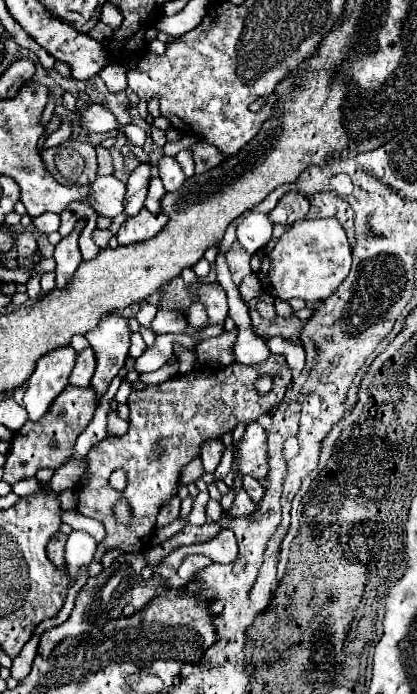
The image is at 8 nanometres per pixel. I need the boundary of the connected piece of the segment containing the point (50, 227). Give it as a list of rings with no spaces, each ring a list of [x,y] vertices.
[[[54,213],[42,214],[34,220],[34,226],[44,232],[44,234],[50,234],[52,232],[58,231],[60,225],[60,215]]]

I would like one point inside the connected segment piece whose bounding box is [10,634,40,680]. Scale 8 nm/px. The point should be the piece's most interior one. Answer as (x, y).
(22, 662)

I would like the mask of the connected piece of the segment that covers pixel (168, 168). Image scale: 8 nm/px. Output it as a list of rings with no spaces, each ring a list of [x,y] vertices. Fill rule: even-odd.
[[[164,156],[158,162],[158,168],[160,168],[160,178],[164,182],[164,188],[168,192],[176,192],[186,182],[186,176],[184,176],[182,168],[178,166],[178,162],[172,156]]]

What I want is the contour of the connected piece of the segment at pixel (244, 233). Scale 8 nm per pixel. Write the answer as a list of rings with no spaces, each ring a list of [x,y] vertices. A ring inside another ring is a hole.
[[[248,214],[238,226],[238,242],[246,248],[246,252],[256,254],[272,238],[272,228],[274,222],[268,214]]]

